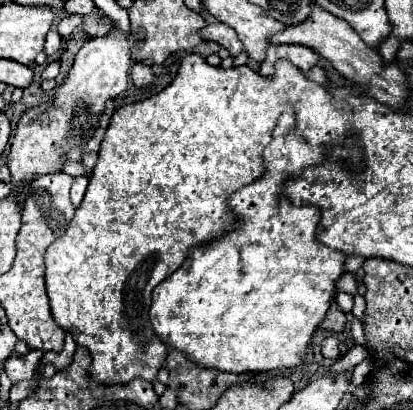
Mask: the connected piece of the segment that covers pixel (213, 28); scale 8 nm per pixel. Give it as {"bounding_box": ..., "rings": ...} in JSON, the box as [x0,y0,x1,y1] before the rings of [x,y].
{"bounding_box":[203,23,243,57],"rings":[[[211,23],[211,25],[207,25],[207,29],[203,29],[203,37],[223,45],[231,53],[231,57],[237,57],[243,51],[243,45],[239,43],[237,33],[231,27],[227,27],[225,23]]]}

